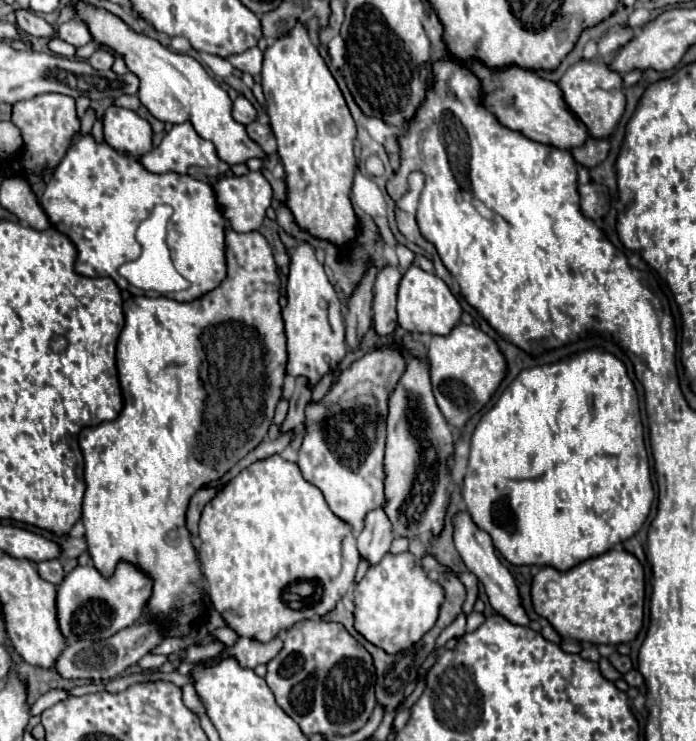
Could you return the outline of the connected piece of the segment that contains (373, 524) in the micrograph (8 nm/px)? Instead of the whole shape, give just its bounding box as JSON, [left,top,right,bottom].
[357,508,393,564]

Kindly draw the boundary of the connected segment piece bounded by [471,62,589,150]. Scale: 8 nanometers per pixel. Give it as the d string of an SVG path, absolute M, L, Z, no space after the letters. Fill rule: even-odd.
M471 62L471 70L483 82L483 92L485 92L483 104L497 116L497 120L503 126L523 132L527 138L535 142L551 144L563 150L583 146L585 140L589 138L585 124L581 124L581 120L577 120L577 116L569 112L569 106L565 104L561 90L555 82L549 82L531 70L523 70L517 66L505 70L491 70L481 62Z

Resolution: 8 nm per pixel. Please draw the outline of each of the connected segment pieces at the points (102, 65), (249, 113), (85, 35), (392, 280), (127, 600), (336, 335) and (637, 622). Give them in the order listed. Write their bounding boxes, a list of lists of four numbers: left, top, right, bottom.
[[89,48,115,70],[233,96,257,126],[57,18,93,48],[373,264,401,338],[57,562,151,644],[283,242,347,386],[531,548,643,644]]

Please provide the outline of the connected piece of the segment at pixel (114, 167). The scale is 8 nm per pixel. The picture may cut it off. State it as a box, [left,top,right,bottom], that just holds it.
[41,136,227,302]

